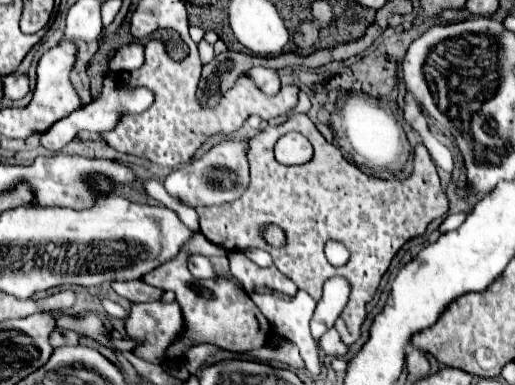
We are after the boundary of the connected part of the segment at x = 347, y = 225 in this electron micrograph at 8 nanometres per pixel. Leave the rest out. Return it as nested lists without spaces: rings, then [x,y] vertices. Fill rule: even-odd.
[[[294,113],[286,123],[278,127],[268,125],[256,137],[252,137],[248,141],[246,157],[252,179],[246,193],[226,205],[196,207],[202,235],[226,251],[244,251],[250,247],[264,249],[272,255],[278,271],[292,279],[298,289],[304,289],[316,301],[322,297],[322,283],[326,277],[348,277],[352,283],[350,301],[334,328],[340,333],[342,343],[354,343],[360,335],[360,325],[366,319],[366,303],[374,297],[392,257],[410,237],[422,235],[426,225],[444,215],[448,209],[448,199],[440,187],[438,171],[428,155],[428,149],[422,145],[414,149],[414,173],[410,179],[376,179],[348,163],[342,151],[322,137],[308,115]],[[288,131],[298,131],[312,143],[314,157],[308,163],[290,167],[280,165],[274,159],[274,143]],[[268,221],[286,231],[286,247],[274,249],[258,235],[258,229]],[[328,241],[340,241],[348,247],[350,259],[346,265],[334,267],[328,263],[324,255],[324,245]]]

